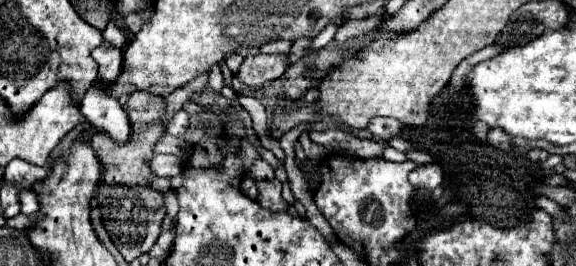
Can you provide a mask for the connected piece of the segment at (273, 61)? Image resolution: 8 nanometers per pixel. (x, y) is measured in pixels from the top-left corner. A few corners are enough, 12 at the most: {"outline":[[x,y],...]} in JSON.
{"outline":[[288,54],[248,56],[236,76],[250,88],[280,78]]}

